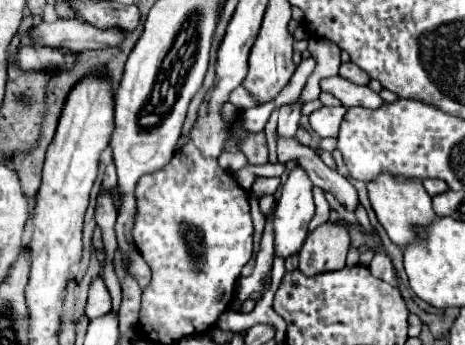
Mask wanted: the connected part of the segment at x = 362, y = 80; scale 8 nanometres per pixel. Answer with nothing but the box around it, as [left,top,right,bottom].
[340,63,370,85]

